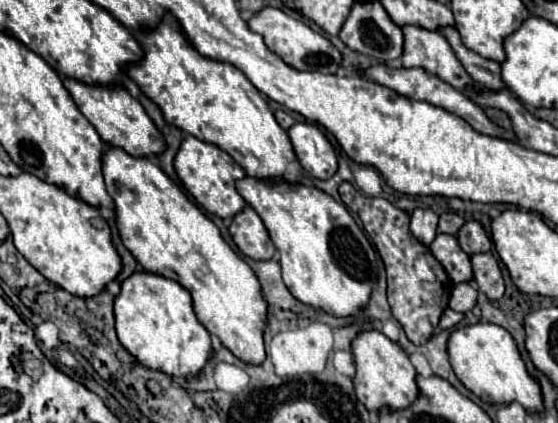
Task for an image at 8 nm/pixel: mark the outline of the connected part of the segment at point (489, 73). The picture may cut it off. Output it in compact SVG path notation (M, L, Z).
M441 28L439 32L453 46L453 52L457 54L457 58L461 60L465 70L469 70L469 76L475 82L479 82L485 90L491 90L491 92L499 92L499 90L507 88L501 80L501 64L499 62L487 60L487 58L471 52L469 48L465 48L461 38L459 38L459 32L455 28Z

